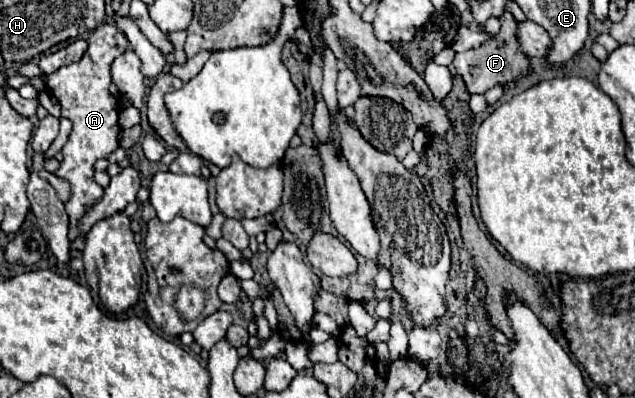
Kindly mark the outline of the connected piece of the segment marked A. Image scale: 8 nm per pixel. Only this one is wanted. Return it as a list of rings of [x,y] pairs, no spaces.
[[[103,22],[101,26],[97,26],[97,30],[89,32],[87,40],[89,40],[89,50],[79,62],[61,66],[53,74],[45,76],[45,84],[47,88],[51,88],[51,96],[61,106],[61,116],[69,118],[73,124],[71,136],[63,146],[61,168],[55,172],[57,176],[69,180],[73,188],[73,196],[65,204],[65,210],[71,218],[73,234],[77,234],[77,222],[85,216],[89,208],[93,208],[99,202],[103,194],[103,188],[93,182],[93,164],[99,158],[107,158],[119,146],[117,118],[121,110],[119,108],[121,94],[111,80],[111,62],[117,56],[121,56],[129,46],[129,40],[125,38],[125,34],[121,34],[121,30],[109,22]]]

